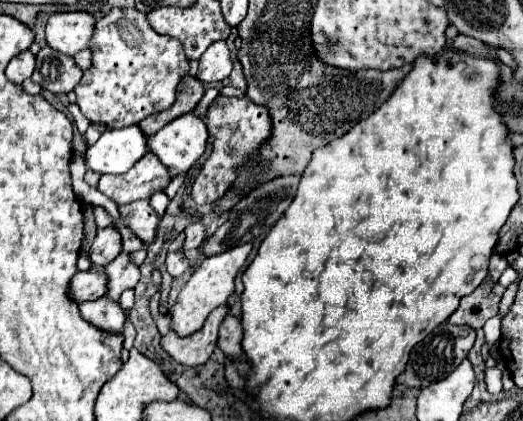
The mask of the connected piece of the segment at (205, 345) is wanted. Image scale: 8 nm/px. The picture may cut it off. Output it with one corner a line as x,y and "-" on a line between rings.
226,304
212,310
204,326
186,338
178,338
174,332
168,332
166,336
162,336
160,346
174,358
174,362
182,366
194,368
204,364
212,356
212,350
216,348
218,326
222,324
222,318
226,316
226,310
228,310

